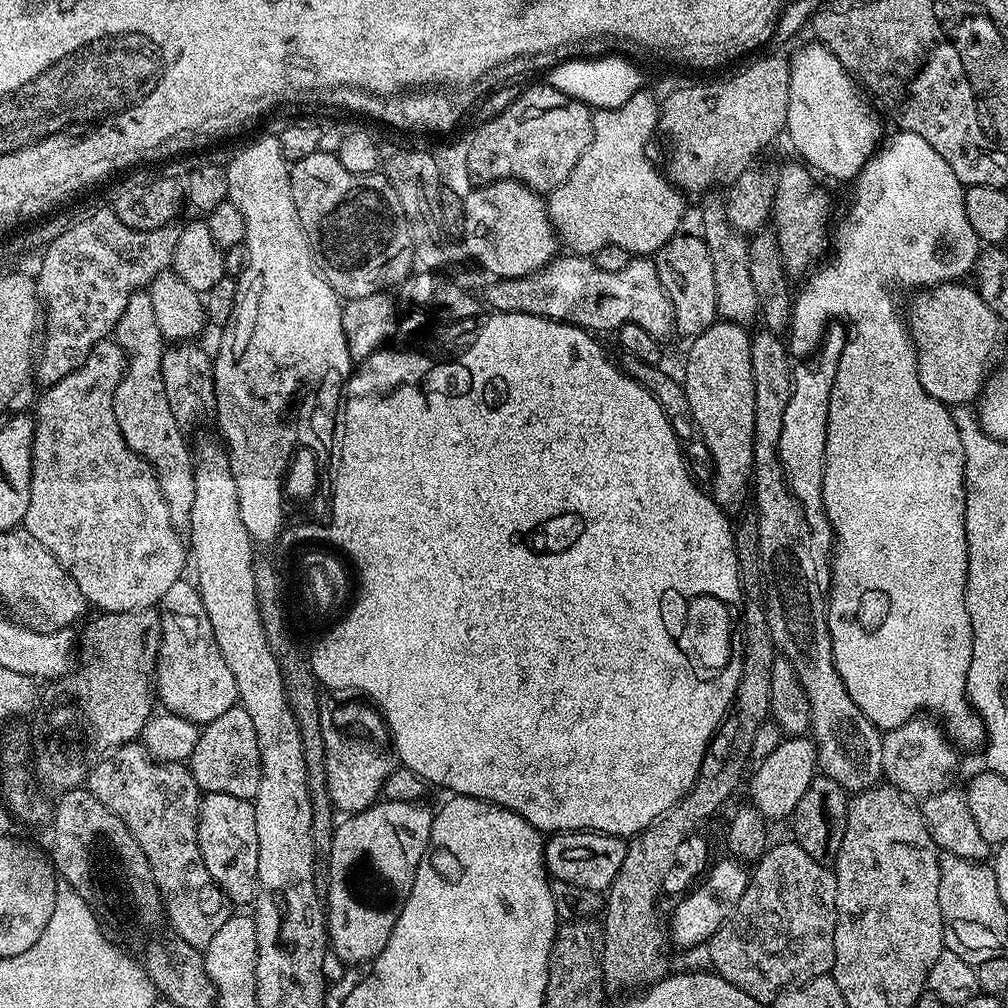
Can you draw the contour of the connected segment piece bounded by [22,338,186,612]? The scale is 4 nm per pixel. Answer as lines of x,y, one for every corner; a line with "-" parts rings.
109,338
92,347
86,362
82,362
82,366
78,370
74,370
74,374
66,374
66,378
62,378
56,384
43,389
44,397
37,402
36,412
34,411
36,433
32,439
30,504
26,506
26,518
22,525
30,534
34,534
34,538
38,538
38,542
42,542
42,546
46,546
46,550
50,550
50,554
54,554
54,558
74,578
74,582
78,584
87,603
92,608
96,607
96,610
100,612
125,612
126,610
156,608
162,594
166,594
166,590
170,590
170,586
174,586
174,582
178,582
185,575
184,564
186,568
186,544
181,533
172,524
170,510
166,510
166,498
162,498
162,490
158,486
156,471
150,467
143,456
130,450
130,446
126,442
126,438
122,438
122,430
118,430
118,422
114,418
114,394
118,382
124,376
125,363
124,351
121,350
115,339

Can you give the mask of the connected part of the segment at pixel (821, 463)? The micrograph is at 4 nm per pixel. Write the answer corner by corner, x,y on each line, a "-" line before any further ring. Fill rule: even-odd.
829,321
819,350
802,366
792,371
790,401
786,404
782,418
779,439
779,460
791,494
803,506
807,528
810,530
810,559
813,560
815,577
822,590
831,585
831,552
835,547
833,526
824,510
822,482
825,480
826,430
829,422
830,394
833,392
834,378
837,377
838,362
848,341
847,325
844,321

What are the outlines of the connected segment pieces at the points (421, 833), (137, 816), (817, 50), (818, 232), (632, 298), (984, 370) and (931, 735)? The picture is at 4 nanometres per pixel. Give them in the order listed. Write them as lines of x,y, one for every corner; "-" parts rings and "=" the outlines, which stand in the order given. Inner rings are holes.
381,799
366,810
351,813
335,825
326,893
328,943
331,955
345,960
348,966
367,965
386,946
394,930
394,922
410,894
410,886
414,886
414,874
418,874
418,866
425,863
434,812
422,805
410,800
394,802
=
123,744
96,763
94,770
88,775
86,787
94,794
94,798
98,798
98,802
102,802
102,806
106,806
114,814
118,814
122,822
126,822
138,846
142,846
152,867
154,882
160,891
160,901
164,903
164,916
172,923
171,931
182,942
190,942
190,946
195,948
202,950
210,946
214,934
218,934
219,928
229,918
230,901
227,894
210,878
206,862
202,862
202,850
198,844
198,814
202,790
194,782
187,763
162,764
145,750
143,744
=
811,43
790,56
790,102
786,136
792,139
793,146
800,151
799,159
809,169
817,173
820,171
824,176
833,176
836,180
852,182
882,143
885,135
884,128
880,125
882,116
874,107
873,101
862,91
861,85
845,70
842,62
838,62
838,58
830,54
826,45
=
795,163
788,164
781,172
775,173
776,197
772,202
770,217
776,245
780,248
780,261
788,274
807,273
825,255
830,244
828,215
832,212
832,200
812,181
813,173
803,163
=
560,254
544,268
518,278
491,281
483,299
492,312
534,314
563,324
587,328
593,334
615,333
623,324
642,326
649,334
661,338
673,335
676,319
670,298
658,278
655,263
648,258
632,258
628,265
610,273
600,270
584,254
=
953,282
917,291
912,305
906,308
906,323
916,347
916,367
920,369
922,386
926,394
949,406
971,405
984,391
990,375
988,363
995,358
1000,344
1000,317
986,306
975,287
966,285
=
913,718
902,726
889,728
880,737
882,742
882,766
884,767
883,779
903,792
909,798
923,798
943,788
953,787
956,776
956,755
958,749
948,739
943,727
932,718

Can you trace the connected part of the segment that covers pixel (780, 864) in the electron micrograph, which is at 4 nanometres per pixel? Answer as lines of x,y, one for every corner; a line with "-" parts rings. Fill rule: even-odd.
773,843
755,861
738,906
708,941
711,967
717,976
768,1006
781,992
831,973
835,929
835,871
810,858
800,844

